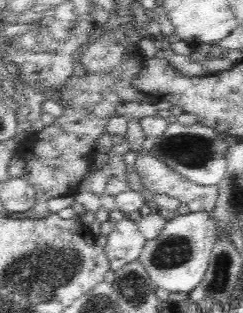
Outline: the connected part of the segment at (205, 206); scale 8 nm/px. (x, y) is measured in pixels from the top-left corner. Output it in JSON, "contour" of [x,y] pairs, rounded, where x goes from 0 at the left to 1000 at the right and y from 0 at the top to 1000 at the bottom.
{"contour":[[[626,486],[560,492],[556,537],[584,597],[650,620],[687,620],[765,649],[782,677],[872,674],[901,623],[897,591],[807,588],[704,543]]]}

